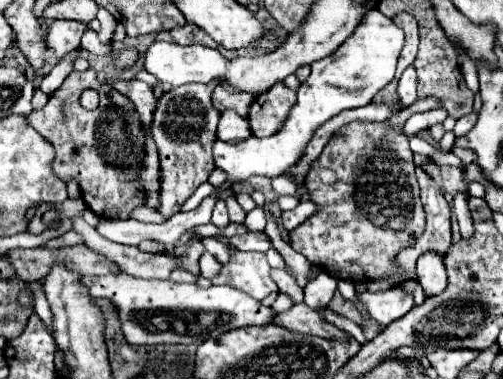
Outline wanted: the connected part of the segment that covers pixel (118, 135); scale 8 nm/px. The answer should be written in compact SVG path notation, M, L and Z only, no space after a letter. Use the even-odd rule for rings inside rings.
M92 67L86 71L72 71L62 87L48 99L46 107L32 111L28 121L54 145L54 173L62 181L76 177L80 181L84 203L92 207L98 217L128 219L130 211L136 205L142 205L142 199L136 199L136 179L144 161L144 131L140 117L128 97L112 89L108 83L98 83ZM84 89L98 91L98 109L88 111L80 105L80 95Z

